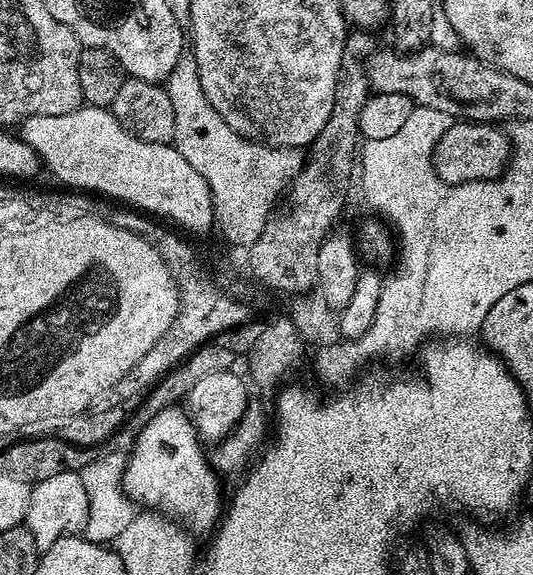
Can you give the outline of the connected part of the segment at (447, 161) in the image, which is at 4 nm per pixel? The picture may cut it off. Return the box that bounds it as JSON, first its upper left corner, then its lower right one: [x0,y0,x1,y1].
[432,122,510,184]

